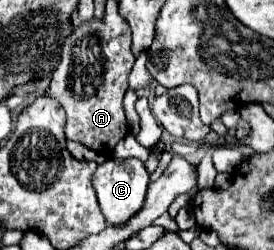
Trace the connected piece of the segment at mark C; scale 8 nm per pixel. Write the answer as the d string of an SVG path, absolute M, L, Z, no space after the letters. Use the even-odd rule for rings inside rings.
M108 158L104 164L98 166L92 184L98 194L100 210L110 226L122 226L128 224L128 220L142 210L142 204L146 202L146 192L148 192L148 172L142 160L138 158Z

